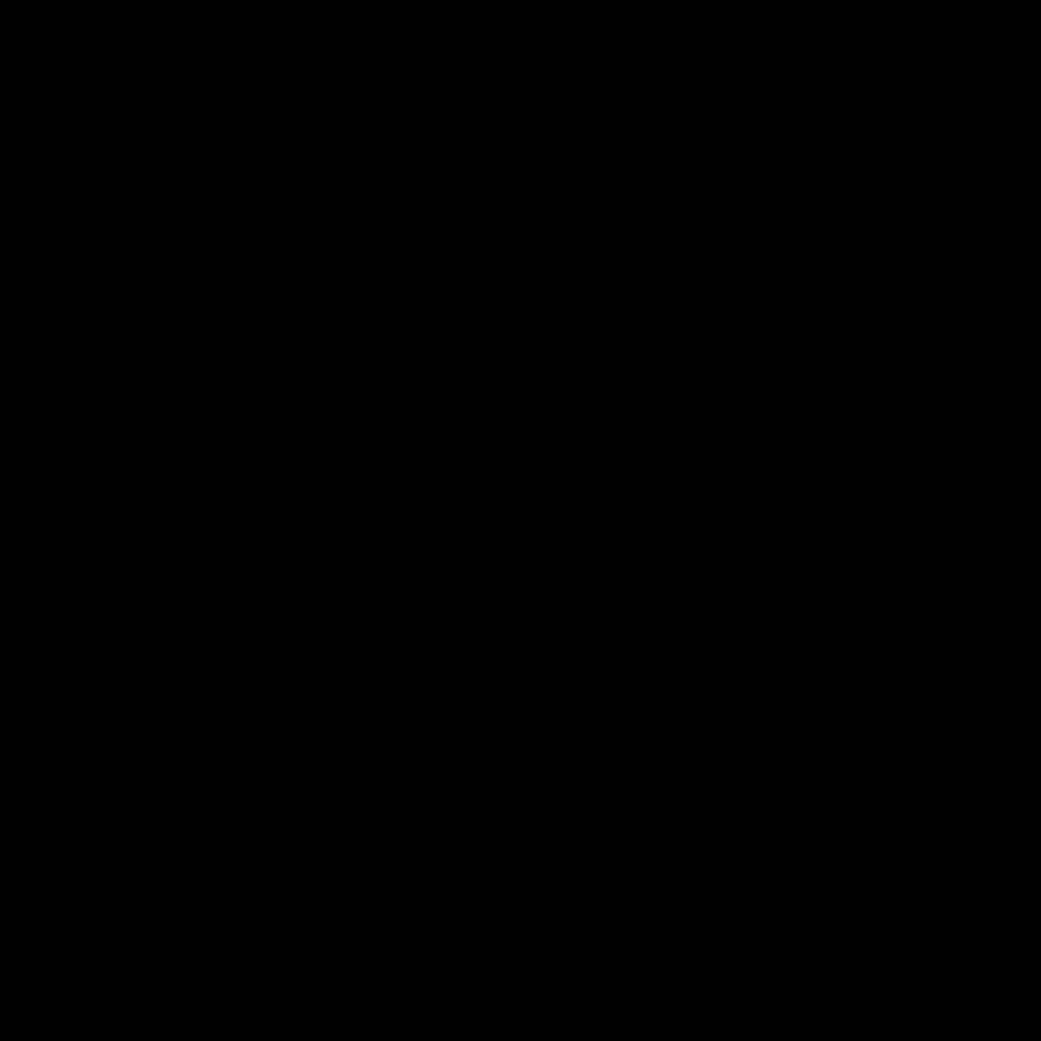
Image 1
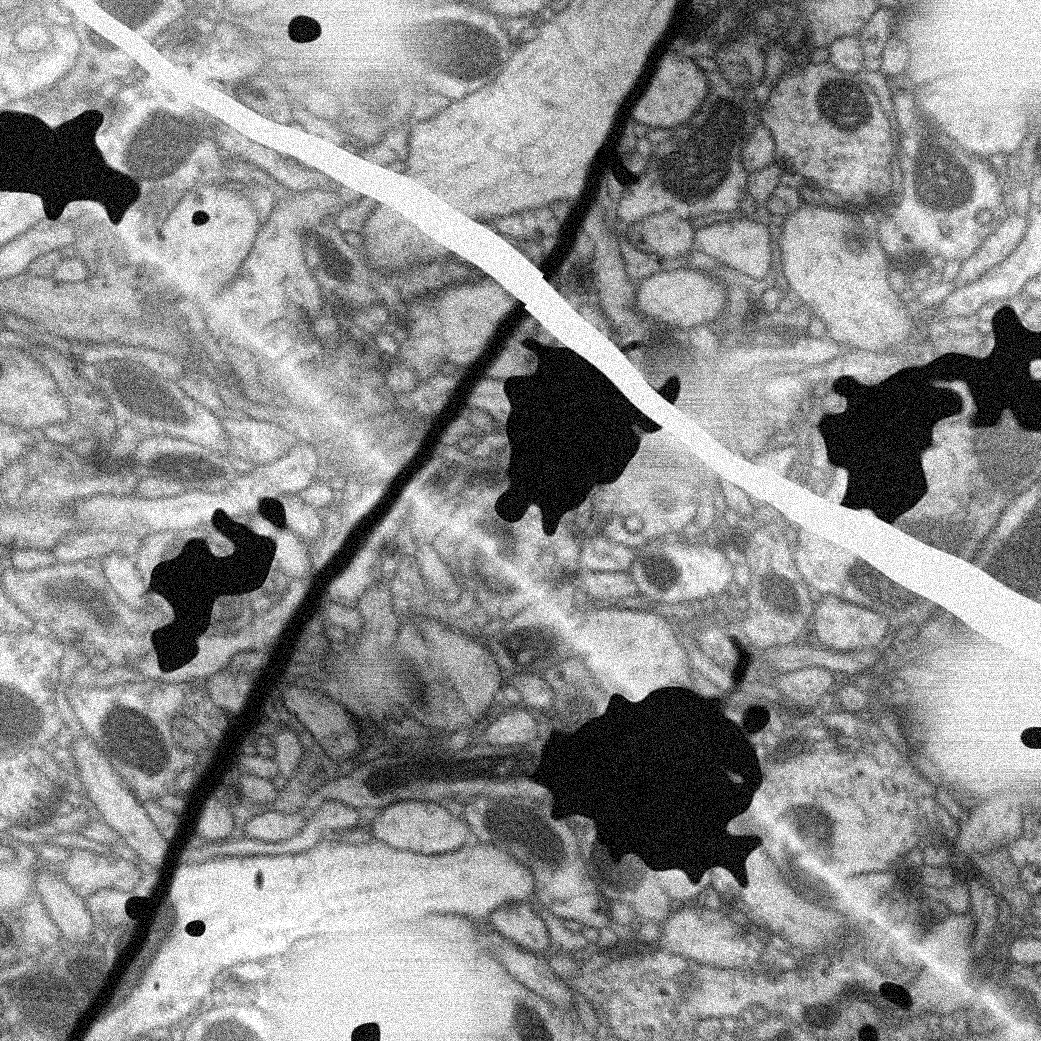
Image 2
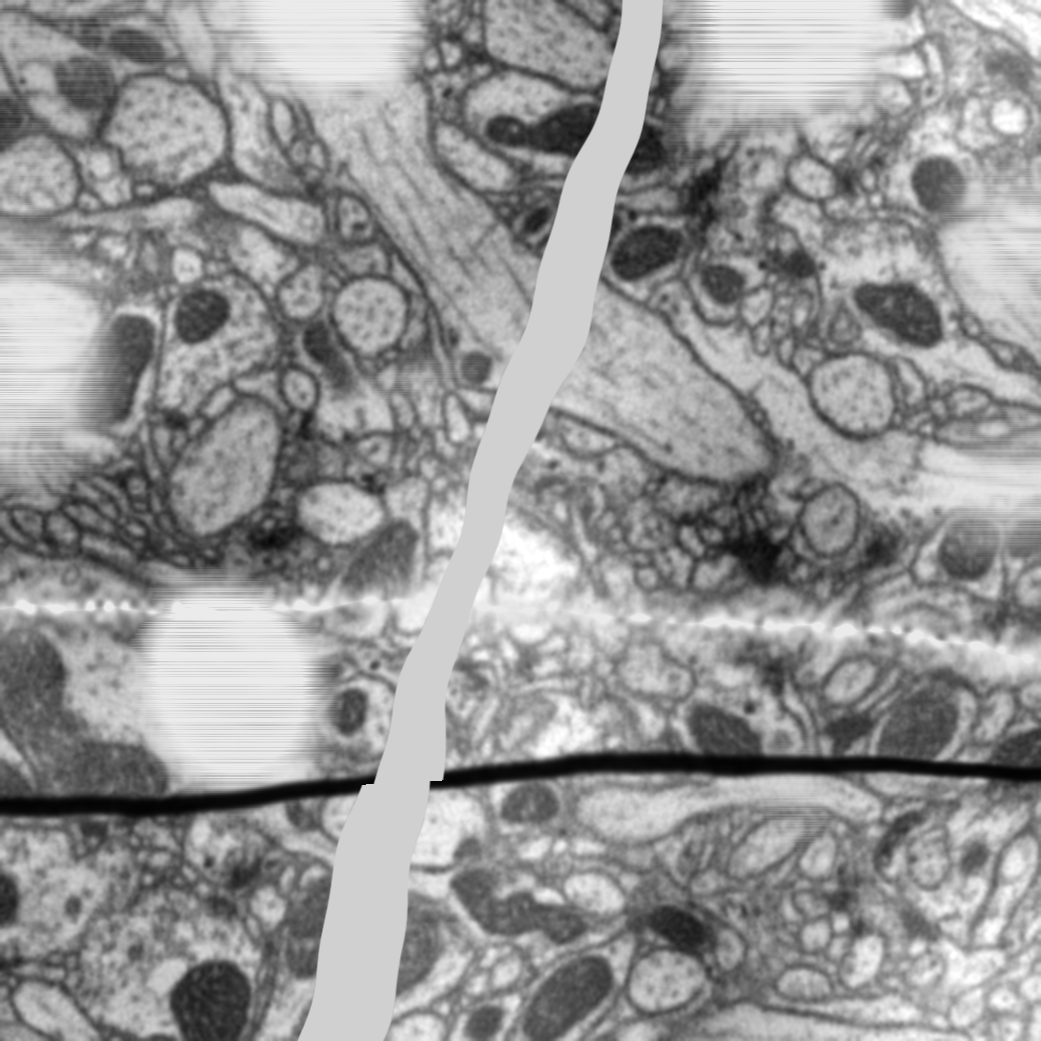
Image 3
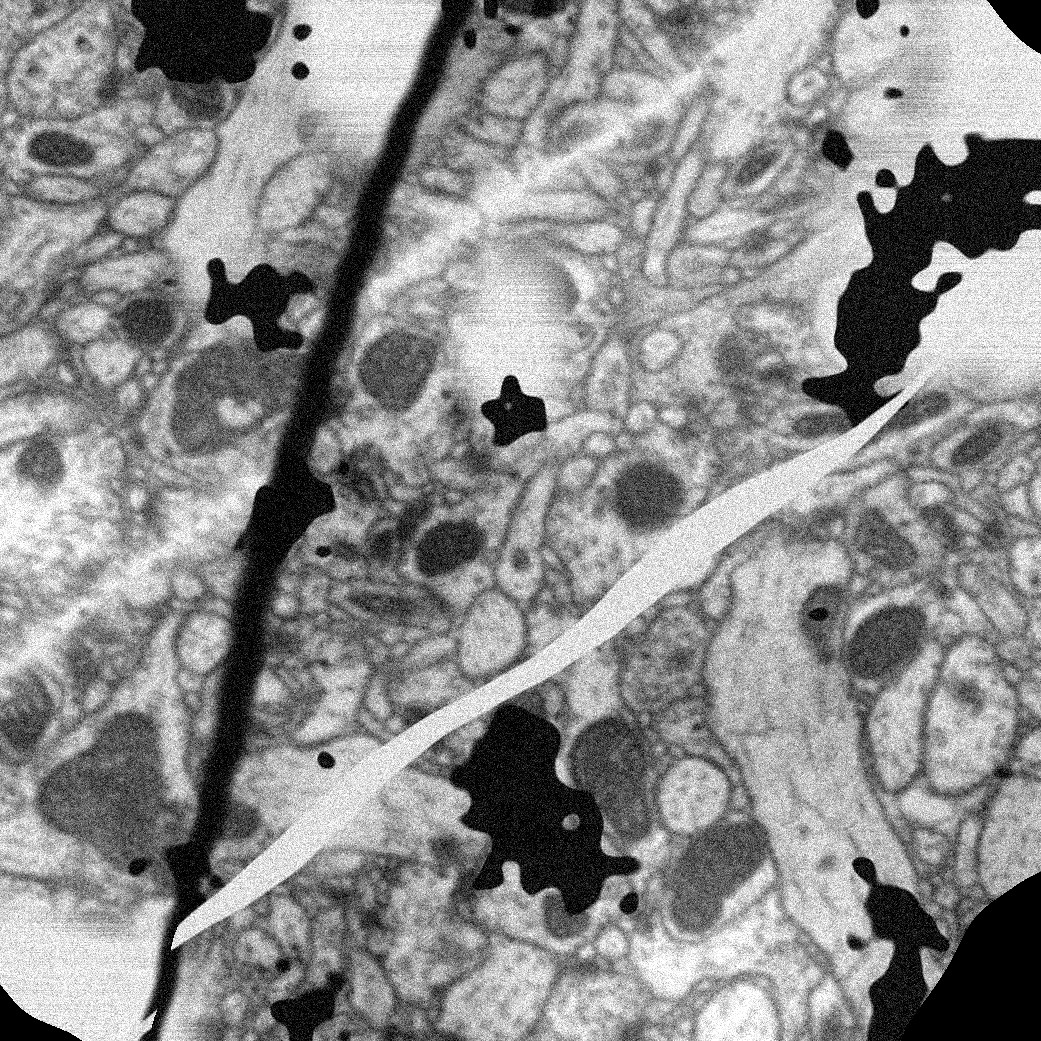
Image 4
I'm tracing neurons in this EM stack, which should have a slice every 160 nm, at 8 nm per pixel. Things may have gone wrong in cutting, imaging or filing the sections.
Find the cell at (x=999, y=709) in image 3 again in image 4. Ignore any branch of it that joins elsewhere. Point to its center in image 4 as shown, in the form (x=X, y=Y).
(x=646, y=92)

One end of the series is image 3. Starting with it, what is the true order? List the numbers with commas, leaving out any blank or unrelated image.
3, 2, 4

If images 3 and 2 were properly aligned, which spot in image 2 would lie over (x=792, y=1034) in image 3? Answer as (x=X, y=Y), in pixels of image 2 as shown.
(x=281, y=879)

